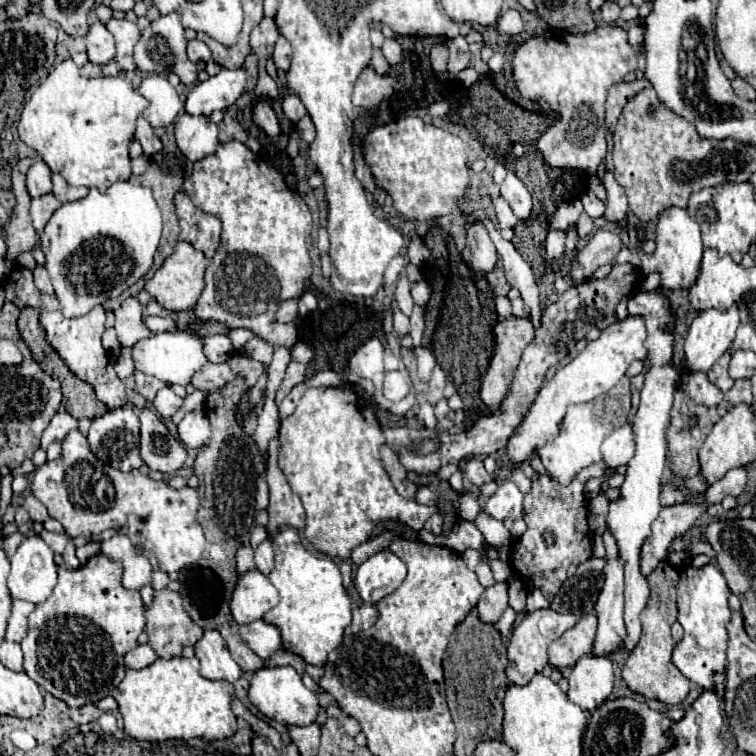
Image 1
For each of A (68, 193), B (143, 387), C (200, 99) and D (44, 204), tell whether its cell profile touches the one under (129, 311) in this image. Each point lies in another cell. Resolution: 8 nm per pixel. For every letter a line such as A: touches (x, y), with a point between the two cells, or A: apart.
A: apart
B: apart
C: apart
D: apart

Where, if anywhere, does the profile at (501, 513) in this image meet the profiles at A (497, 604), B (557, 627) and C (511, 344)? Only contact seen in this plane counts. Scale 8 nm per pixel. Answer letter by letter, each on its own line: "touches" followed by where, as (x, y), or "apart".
A: apart
B: apart
C: apart

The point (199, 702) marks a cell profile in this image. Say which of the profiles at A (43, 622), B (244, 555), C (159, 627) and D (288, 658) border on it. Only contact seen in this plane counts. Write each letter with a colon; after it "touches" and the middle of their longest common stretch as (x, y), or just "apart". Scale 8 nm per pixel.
A: touches (119, 683)
B: apart
C: touches (169, 658)
D: apart

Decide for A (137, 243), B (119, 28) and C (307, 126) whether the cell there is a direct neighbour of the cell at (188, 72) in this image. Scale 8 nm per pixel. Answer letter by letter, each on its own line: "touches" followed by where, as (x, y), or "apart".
A: apart
B: touches (133, 52)
C: apart

